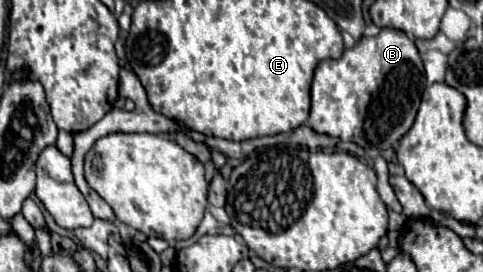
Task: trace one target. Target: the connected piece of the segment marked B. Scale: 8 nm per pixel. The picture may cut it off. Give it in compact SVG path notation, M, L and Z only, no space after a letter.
M385 29L377 37L361 37L361 41L353 49L345 49L339 59L327 59L317 65L311 87L311 113L307 127L319 135L329 135L339 141L355 141L363 149L375 147L379 151L387 151L411 129L423 91L425 71L413 39L401 31Z

